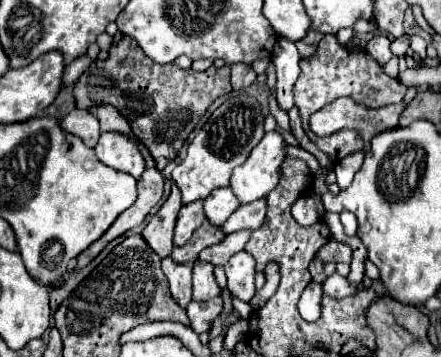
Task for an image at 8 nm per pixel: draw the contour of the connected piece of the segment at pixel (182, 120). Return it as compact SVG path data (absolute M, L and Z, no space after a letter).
M124 35L120 41L112 43L108 59L94 61L80 75L74 87L74 99L76 107L82 109L92 109L100 103L114 105L126 119L130 119L132 133L138 135L138 139L148 147L156 167L164 169L164 165L178 155L190 131L200 123L212 101L230 91L230 65L220 69L212 65L204 73L180 69L174 63L160 65L146 59L134 39Z

